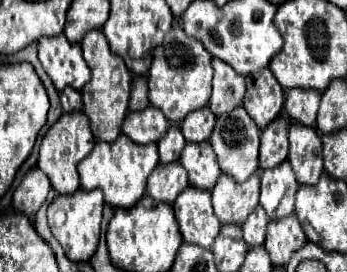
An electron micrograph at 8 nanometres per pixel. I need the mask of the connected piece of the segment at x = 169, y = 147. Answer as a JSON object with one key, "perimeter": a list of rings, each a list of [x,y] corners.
{"perimeter":[[[169,126],[169,130],[165,132],[165,136],[157,142],[159,146],[159,162],[167,164],[167,162],[175,162],[179,160],[179,154],[185,146],[185,138],[179,126]]]}

